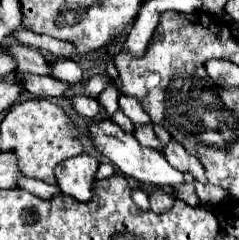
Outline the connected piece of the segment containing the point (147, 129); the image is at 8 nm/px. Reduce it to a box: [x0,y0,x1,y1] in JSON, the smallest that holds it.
[134,124,158,148]

